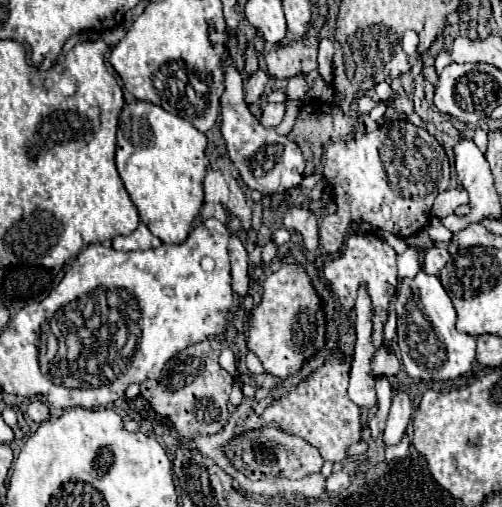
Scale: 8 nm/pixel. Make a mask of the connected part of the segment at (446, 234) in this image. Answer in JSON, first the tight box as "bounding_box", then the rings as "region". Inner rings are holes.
{"bounding_box":[424,216,452,243],"region":[[[436,216],[430,217],[429,222],[424,229],[435,243],[449,243],[452,239],[452,232],[445,228]]]}

